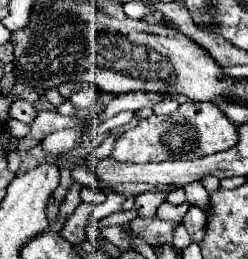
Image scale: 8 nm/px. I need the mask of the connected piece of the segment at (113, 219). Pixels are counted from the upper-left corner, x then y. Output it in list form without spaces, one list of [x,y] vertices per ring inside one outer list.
[[[134,209],[127,212],[119,211],[119,212],[113,213],[101,219],[98,222],[98,225],[99,225],[98,231],[100,233],[103,227],[106,227],[109,225],[121,226],[123,224],[128,223],[128,221],[135,219],[136,217],[137,217],[137,213]]]

